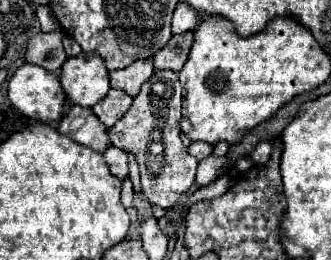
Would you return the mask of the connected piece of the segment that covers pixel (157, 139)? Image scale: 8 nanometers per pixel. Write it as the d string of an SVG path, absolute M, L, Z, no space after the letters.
M156 70L150 80L142 84L140 94L134 98L130 110L108 128L110 142L130 154L134 154L140 168L142 190L154 206L172 208L178 198L194 186L198 162L188 154L180 140L180 108L182 88L178 74L172 70Z

